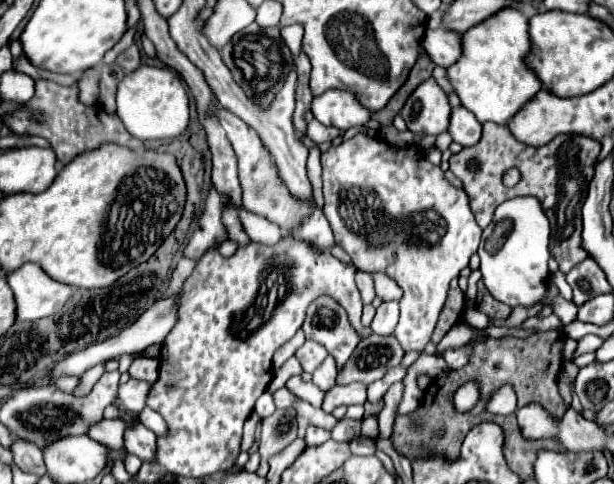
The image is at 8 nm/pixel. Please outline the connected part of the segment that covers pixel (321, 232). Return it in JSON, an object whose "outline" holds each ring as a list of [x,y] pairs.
{"outline":[[[313,202],[313,214],[309,220],[305,220],[299,228],[295,228],[293,232],[289,232],[289,236],[299,238],[299,240],[307,240],[311,244],[315,244],[319,250],[329,250],[333,242],[333,232],[331,226],[325,218],[325,214],[319,210],[319,206]]]}

